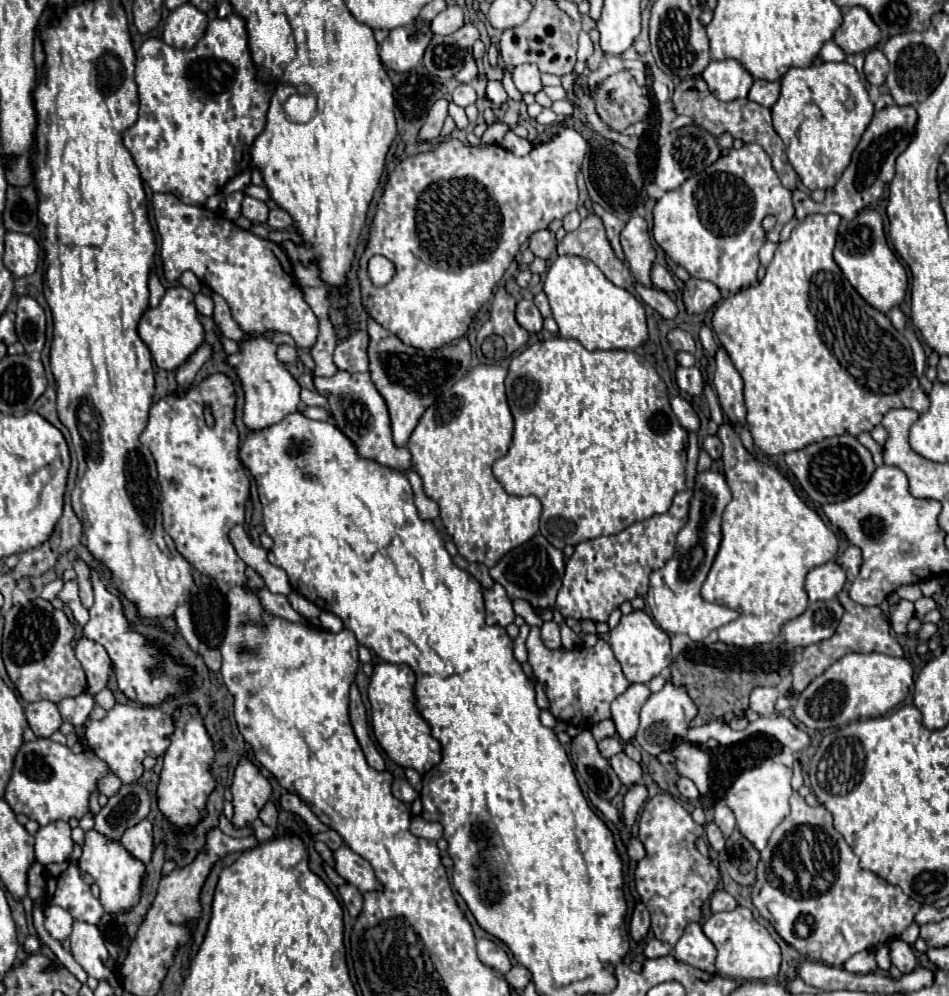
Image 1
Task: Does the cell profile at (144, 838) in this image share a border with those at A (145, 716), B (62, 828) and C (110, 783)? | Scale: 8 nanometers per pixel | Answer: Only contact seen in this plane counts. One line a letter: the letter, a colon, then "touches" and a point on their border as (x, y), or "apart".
A: apart
B: apart
C: apart

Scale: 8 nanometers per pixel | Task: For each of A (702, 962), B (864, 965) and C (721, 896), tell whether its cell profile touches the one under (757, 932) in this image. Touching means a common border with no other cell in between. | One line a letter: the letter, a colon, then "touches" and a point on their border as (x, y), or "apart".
A: touches (712, 945)
B: apart
C: touches (725, 910)

